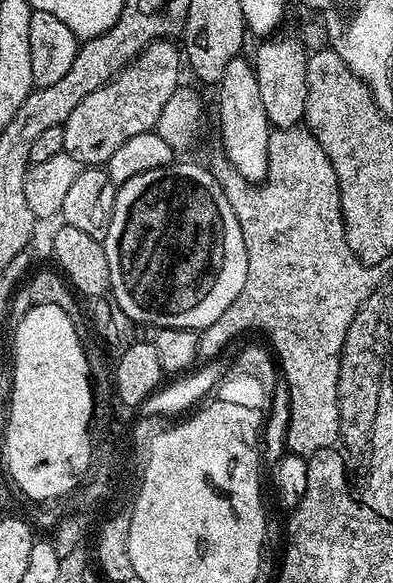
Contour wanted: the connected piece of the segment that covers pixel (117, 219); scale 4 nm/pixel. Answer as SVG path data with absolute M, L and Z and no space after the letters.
M173 163L162 167L158 171L146 171L142 175L134 175L134 179L126 179L116 190L114 199L114 211L110 219L110 227L105 231L103 238L104 250L106 251L106 263L110 263L110 283L108 284L112 300L126 311L126 315L141 326L152 325L156 329L166 327L178 327L179 329L201 330L210 327L234 299L242 291L246 283L246 271L248 270L248 256L246 255L246 243L242 239L242 231L238 227L238 219L226 199L220 184L216 182L216 177L212 174L211 168L200 165L179 165Z

